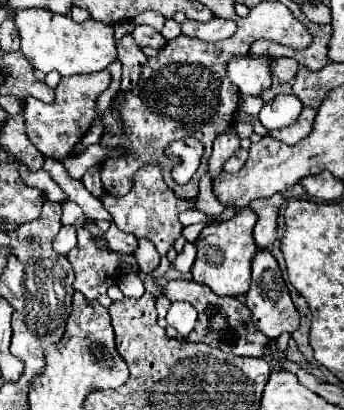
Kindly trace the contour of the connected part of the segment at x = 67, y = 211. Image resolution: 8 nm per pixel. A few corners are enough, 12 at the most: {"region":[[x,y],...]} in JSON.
{"region":[[74,202],[62,204],[62,224],[84,226],[88,220]]}

